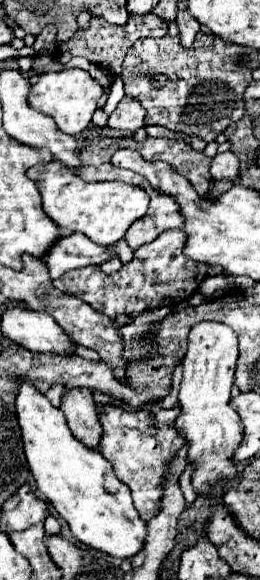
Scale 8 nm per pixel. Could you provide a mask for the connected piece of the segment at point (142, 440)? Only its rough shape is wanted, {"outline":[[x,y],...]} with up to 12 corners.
{"outline":[[179,407],[111,409],[99,451],[143,521],[183,447]]}

